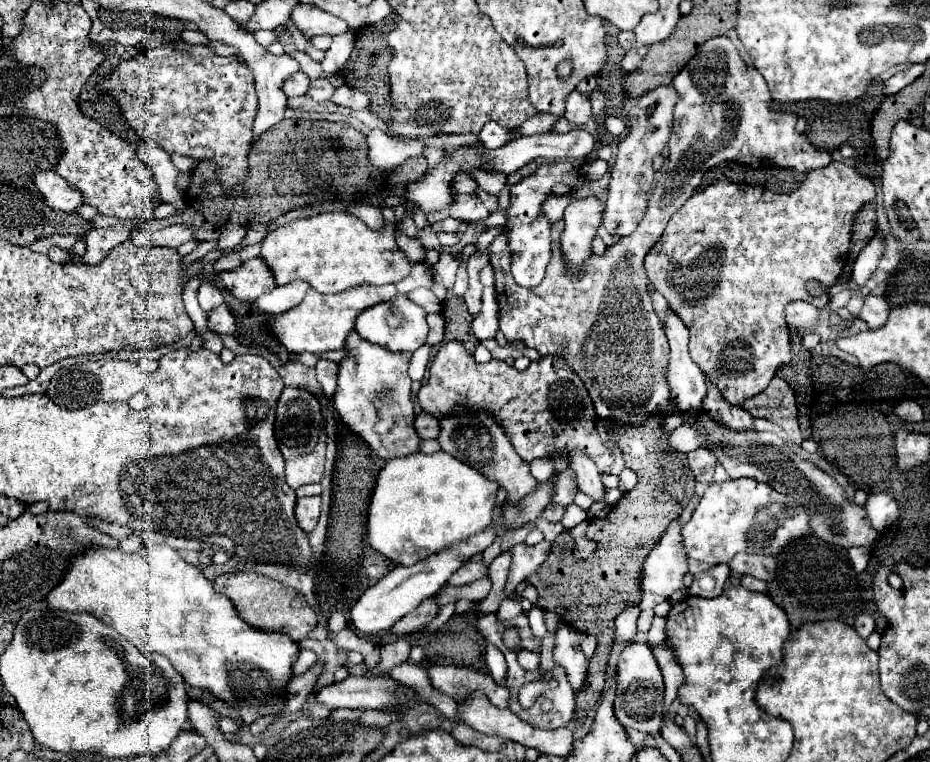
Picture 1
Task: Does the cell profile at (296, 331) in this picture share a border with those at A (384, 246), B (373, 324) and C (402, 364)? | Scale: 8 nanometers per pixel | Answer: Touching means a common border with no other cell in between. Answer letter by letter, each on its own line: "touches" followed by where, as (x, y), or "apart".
A: touches (350, 288)
B: touches (371, 306)
C: touches (347, 338)

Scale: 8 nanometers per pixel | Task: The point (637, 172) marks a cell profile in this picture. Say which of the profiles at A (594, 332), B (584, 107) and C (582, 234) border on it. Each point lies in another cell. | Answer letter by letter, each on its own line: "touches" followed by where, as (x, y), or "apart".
A: touches (672, 113)
B: apart
C: touches (602, 212)

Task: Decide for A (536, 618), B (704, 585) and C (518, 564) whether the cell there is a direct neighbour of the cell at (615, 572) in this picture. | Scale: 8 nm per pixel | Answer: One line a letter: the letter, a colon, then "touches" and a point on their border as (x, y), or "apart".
A: touches (541, 606)
B: apart
C: touches (543, 562)

